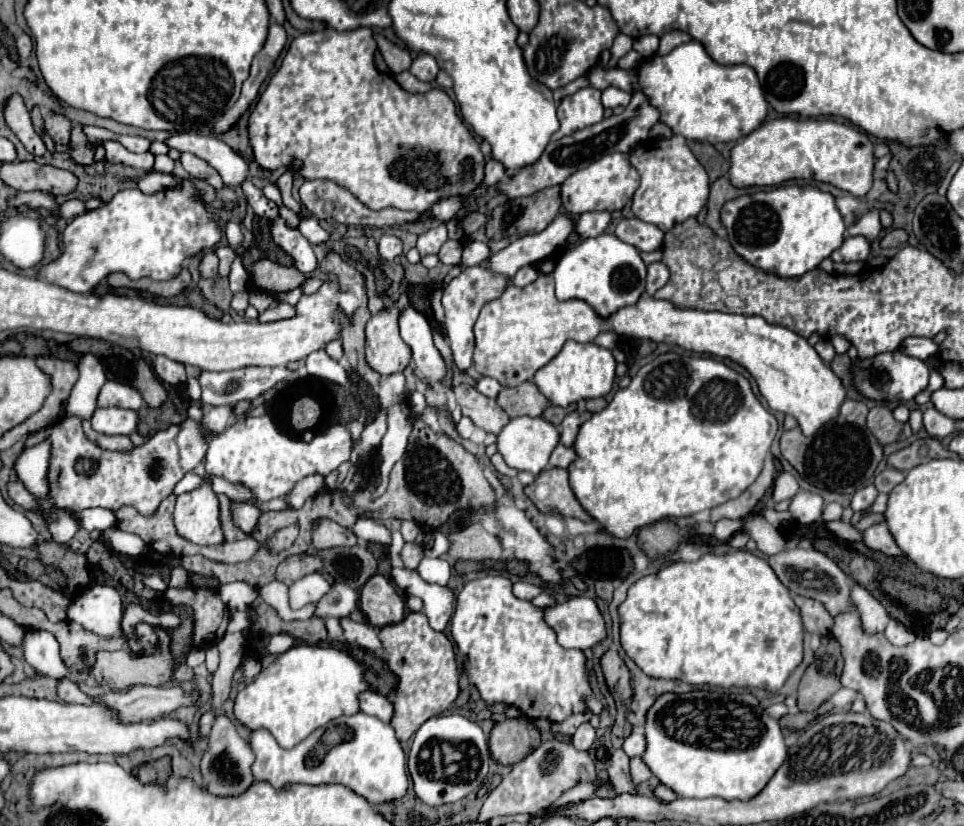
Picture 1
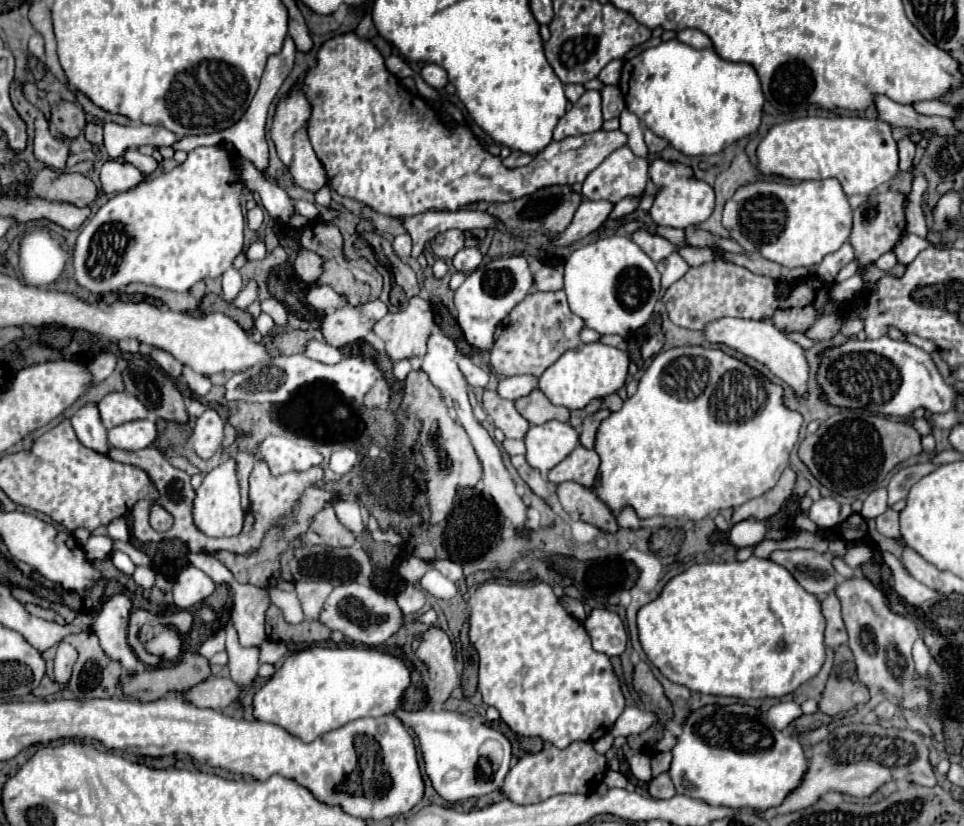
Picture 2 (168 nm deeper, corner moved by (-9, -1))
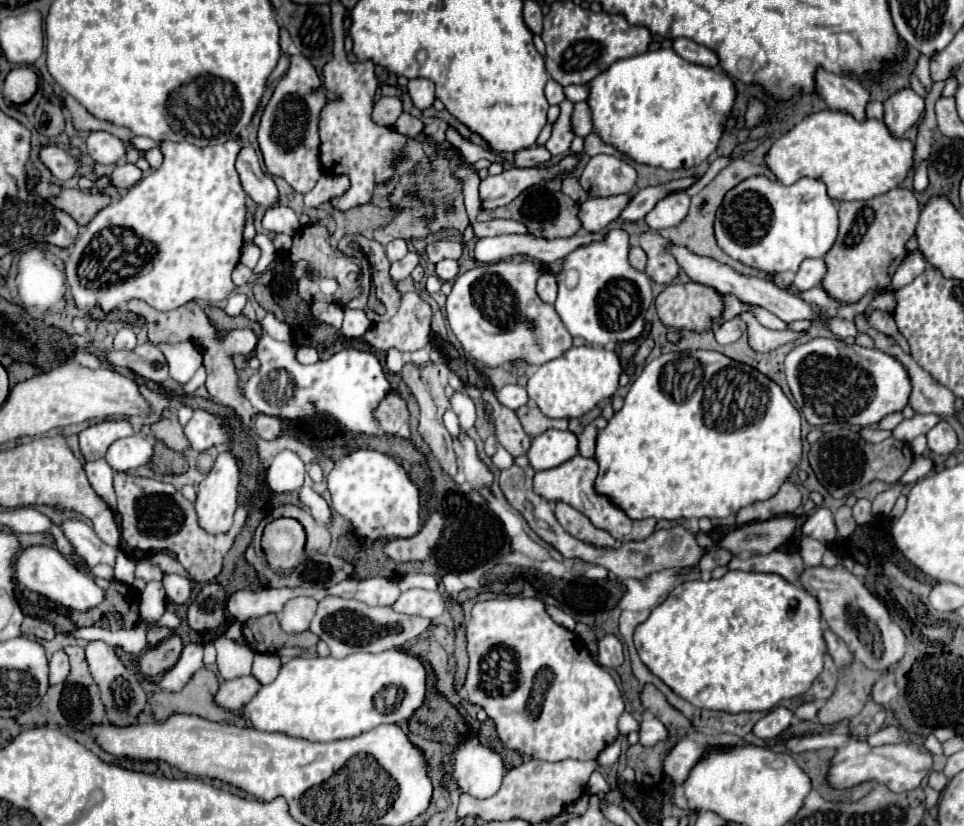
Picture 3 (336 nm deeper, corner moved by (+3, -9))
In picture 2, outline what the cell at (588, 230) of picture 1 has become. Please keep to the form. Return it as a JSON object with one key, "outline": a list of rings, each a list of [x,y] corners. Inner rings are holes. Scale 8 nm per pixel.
{"outline":[[[627,197],[627,199],[621,199],[617,205],[615,205],[615,209],[613,209],[613,213],[611,213],[611,219],[621,219],[621,217],[627,217],[627,215],[631,215],[637,207],[639,207],[639,197]]]}

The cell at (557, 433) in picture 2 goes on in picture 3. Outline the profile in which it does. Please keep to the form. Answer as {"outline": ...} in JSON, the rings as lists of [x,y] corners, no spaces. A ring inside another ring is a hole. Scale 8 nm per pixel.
{"outline":[[[547,429],[545,433],[533,437],[527,451],[527,459],[533,471],[553,469],[573,455],[577,455],[577,437],[571,431],[559,429]]]}

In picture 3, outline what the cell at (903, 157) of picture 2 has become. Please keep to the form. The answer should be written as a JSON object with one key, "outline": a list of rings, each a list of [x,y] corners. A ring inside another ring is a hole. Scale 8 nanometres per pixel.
{"outline":[[[905,89],[885,101],[885,125],[893,137],[903,137],[913,127],[925,109],[923,99],[913,91]]]}

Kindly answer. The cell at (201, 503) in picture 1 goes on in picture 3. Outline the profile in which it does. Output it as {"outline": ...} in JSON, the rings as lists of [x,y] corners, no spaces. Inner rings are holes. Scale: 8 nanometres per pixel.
{"outline":[[[221,451],[211,473],[205,475],[205,479],[197,487],[197,499],[195,499],[195,513],[199,527],[211,535],[227,533],[233,523],[233,513],[237,507],[237,495],[239,495],[239,467],[237,459],[229,451]]]}

